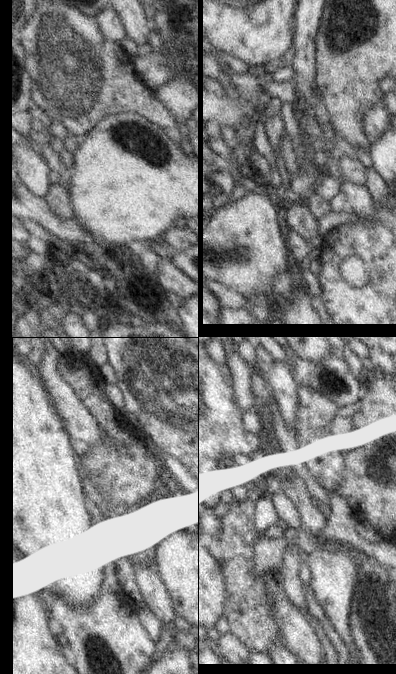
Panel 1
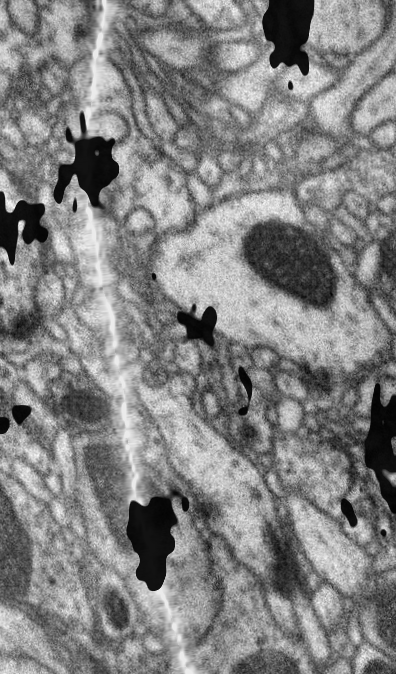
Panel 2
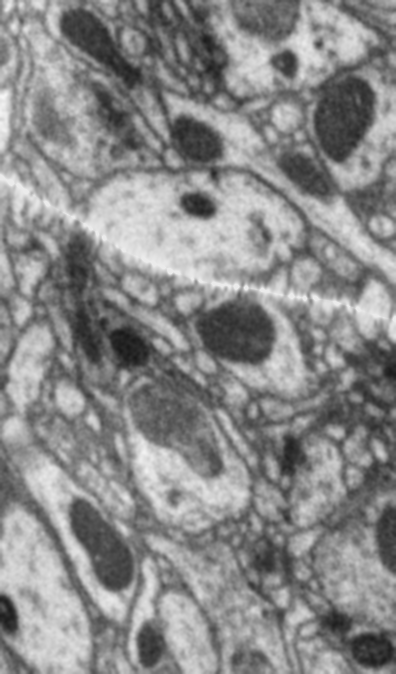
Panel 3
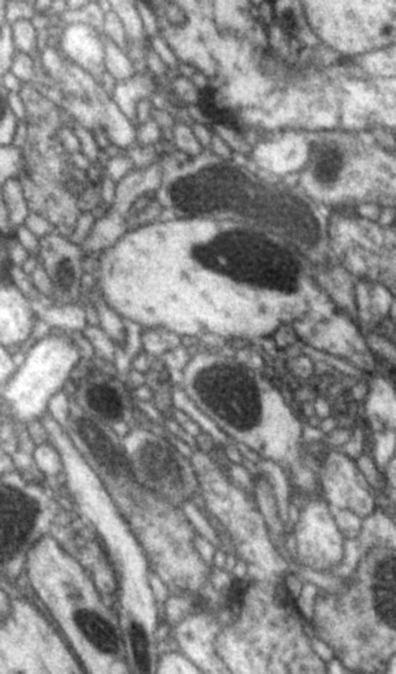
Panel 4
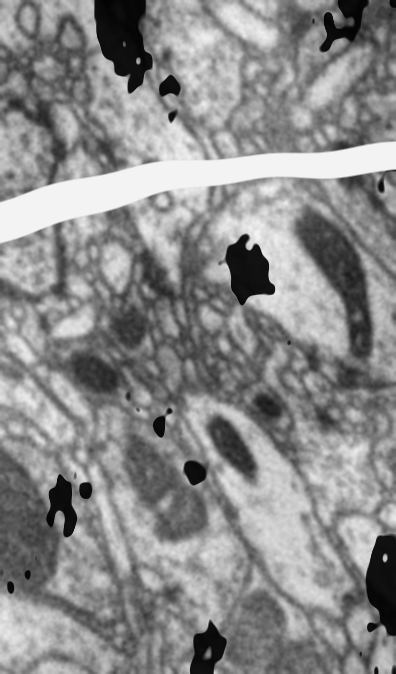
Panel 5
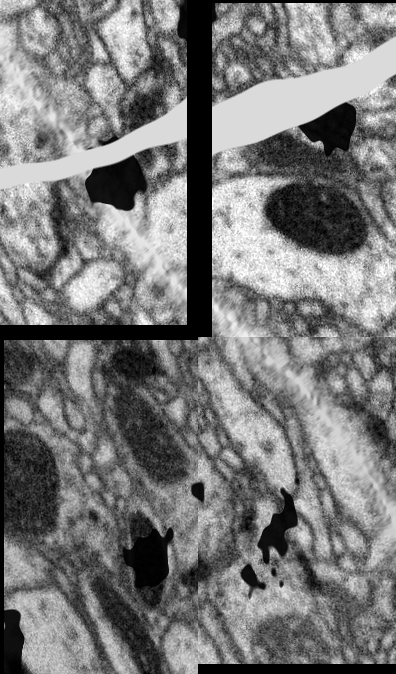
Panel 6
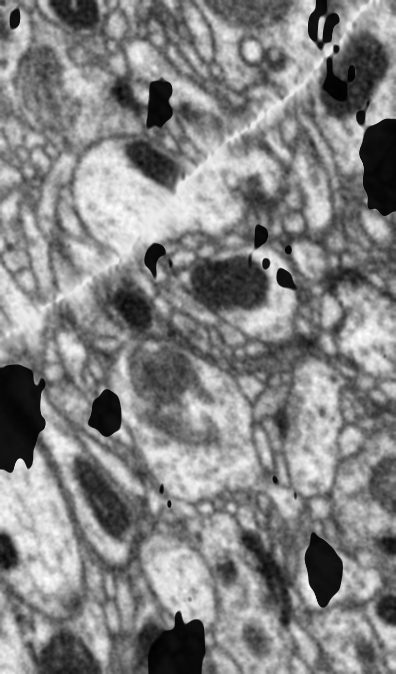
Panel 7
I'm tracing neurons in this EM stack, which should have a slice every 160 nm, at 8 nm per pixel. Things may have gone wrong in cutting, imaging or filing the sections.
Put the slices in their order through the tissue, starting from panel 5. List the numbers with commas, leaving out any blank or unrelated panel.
5, 2, 6, 4, 3, 7, 1

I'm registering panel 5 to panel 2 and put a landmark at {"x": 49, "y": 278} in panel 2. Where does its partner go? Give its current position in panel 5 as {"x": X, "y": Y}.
{"x": 62, "y": 248}

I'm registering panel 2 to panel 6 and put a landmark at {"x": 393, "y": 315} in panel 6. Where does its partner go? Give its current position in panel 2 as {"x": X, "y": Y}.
{"x": 352, "y": 350}

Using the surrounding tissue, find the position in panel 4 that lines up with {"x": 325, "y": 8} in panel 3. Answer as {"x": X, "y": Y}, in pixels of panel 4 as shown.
{"x": 309, "y": 56}

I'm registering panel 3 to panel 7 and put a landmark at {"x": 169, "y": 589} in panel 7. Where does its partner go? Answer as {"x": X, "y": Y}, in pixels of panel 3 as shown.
{"x": 166, "y": 624}

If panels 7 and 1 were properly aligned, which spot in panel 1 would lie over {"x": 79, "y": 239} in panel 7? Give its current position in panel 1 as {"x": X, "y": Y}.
{"x": 93, "y": 223}

